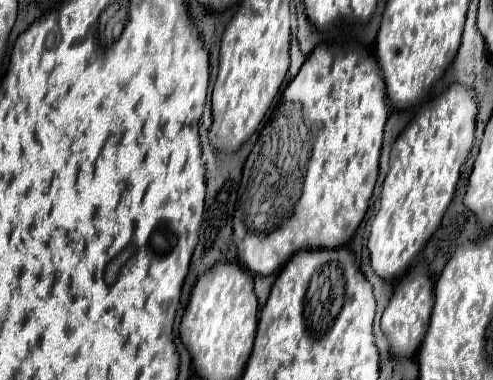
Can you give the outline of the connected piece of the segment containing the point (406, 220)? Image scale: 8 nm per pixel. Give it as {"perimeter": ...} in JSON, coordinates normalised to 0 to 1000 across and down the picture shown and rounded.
{"perimeter":[[[917,221],[872,268],[872,279],[860,279],[795,379],[791,453],[779,474],[771,553],[746,626],[751,700],[771,732],[799,737],[815,726],[828,711],[832,684],[864,647],[868,626],[892,595],[921,516],[933,442],[949,421],[961,379],[966,295],[966,247],[937,221]]]}

